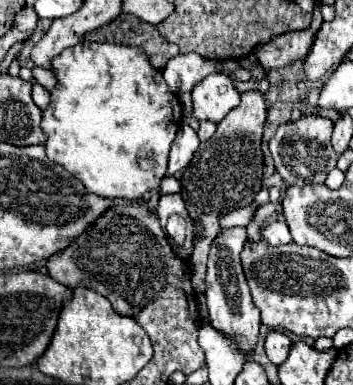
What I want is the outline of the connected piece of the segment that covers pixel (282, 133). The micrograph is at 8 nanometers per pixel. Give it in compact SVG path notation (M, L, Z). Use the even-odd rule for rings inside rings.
M301 116L295 122L281 124L269 142L269 150L275 162L275 170L283 178L285 186L323 184L325 176L335 168L337 154L329 144L333 122L323 116Z

